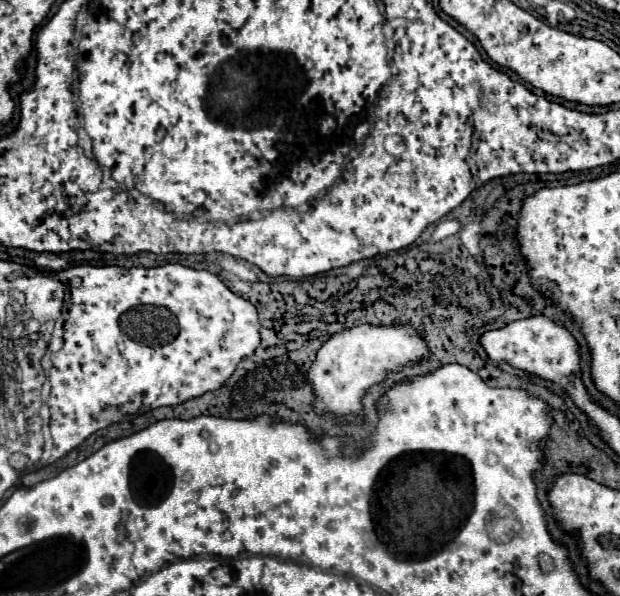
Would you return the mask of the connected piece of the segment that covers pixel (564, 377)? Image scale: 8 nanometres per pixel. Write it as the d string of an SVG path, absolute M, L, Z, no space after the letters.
M532 316L524 320L508 322L502 328L488 330L480 336L480 346L494 362L506 362L518 370L536 374L544 380L552 380L558 384L568 396L584 396L584 384L580 380L580 356L578 356L578 344L572 338L572 334L548 320L546 316Z

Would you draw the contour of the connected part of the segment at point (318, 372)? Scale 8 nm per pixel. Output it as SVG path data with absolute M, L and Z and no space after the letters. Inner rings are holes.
M360 324L352 330L330 336L318 350L316 362L308 372L308 378L314 384L314 394L318 398L316 410L320 414L360 414L360 400L374 382L382 382L388 370L398 370L402 364L418 360L426 354L426 344L414 334L410 326L376 328L370 324Z

